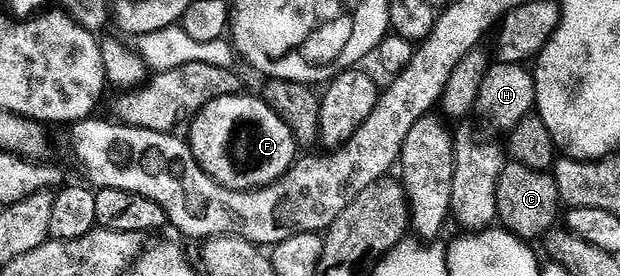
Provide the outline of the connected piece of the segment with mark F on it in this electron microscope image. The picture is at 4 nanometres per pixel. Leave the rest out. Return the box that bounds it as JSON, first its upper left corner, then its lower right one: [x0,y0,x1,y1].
[188,93,300,190]

